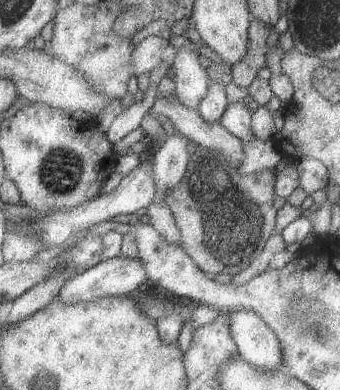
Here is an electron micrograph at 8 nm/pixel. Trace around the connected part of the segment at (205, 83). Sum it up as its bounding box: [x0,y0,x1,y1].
[170,50,211,110]

